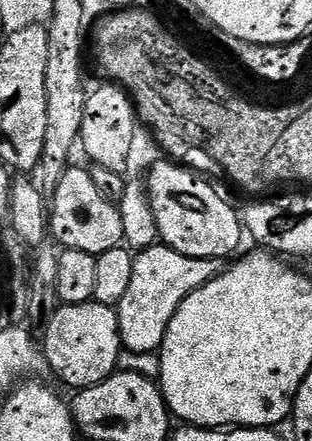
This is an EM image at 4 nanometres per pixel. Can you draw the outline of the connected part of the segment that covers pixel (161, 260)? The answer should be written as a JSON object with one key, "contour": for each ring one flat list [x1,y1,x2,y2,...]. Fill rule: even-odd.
{"contour":[[163,244,139,251,134,257,130,288,126,296,122,296,119,306,115,307,123,349,135,354,157,353,164,343,166,328,184,297,214,280,225,269,225,263,219,258,182,256,182,252]]}

